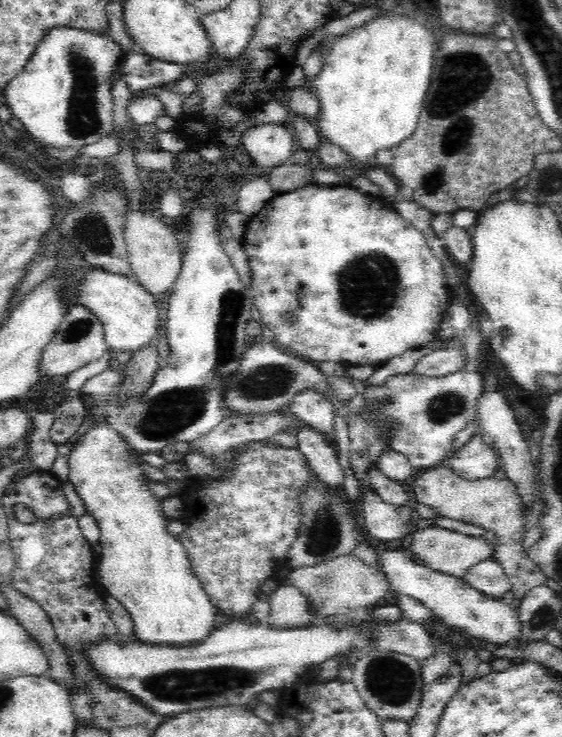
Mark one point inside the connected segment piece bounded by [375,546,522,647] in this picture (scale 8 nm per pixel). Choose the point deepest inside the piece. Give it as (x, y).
(453, 601)

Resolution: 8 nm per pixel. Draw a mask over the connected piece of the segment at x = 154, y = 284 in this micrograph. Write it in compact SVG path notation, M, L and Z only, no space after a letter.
M133 209L126 216L124 229L125 243L134 275L152 295L164 294L173 287L183 263L182 247L174 235L173 226L156 213L147 214Z

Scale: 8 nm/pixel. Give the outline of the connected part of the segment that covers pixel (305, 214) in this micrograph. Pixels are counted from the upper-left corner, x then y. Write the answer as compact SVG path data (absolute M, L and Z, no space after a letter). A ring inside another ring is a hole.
M310 182L296 190L276 194L268 201L260 212L249 219L242 242L251 270L250 291L254 310L261 314L260 322L265 323L273 332L274 343L296 357L305 356L314 363L335 362L348 366L376 367L394 356L404 354L406 350L416 350L439 338L437 330L446 316L452 298L446 284L443 264L432 252L424 234L377 195L365 195L357 188L347 185L331 186ZM288 316L292 316L293 323L288 323Z

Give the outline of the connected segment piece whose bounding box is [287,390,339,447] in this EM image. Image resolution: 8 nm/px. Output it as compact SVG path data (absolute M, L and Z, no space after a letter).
M304 390L296 394L287 412L293 414L303 425L308 425L324 434L331 442L330 445L336 447L333 427L337 426L338 420L334 417L339 416L339 413L335 410L334 414L334 409L336 406L322 394L314 390Z

